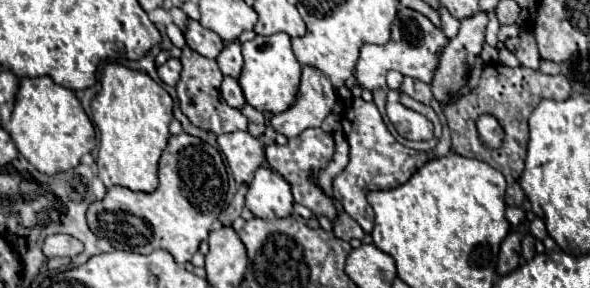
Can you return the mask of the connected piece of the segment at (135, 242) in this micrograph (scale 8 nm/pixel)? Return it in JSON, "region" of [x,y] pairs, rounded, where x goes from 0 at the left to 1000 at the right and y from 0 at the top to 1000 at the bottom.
{"region":[[[308,458],[302,472],[288,472],[285,507],[278,514],[268,556],[268,653],[261,667],[224,667],[210,646],[193,646],[180,667],[173,694],[153,708],[146,764],[153,799],[166,826],[180,826],[197,868],[254,882],[258,868],[275,861],[288,875],[302,917],[312,917],[329,889],[339,840],[353,826],[359,771],[369,757],[369,743],[380,722],[383,660],[386,660],[386,611],[373,528],[356,500],[342,493],[339,479]]]}

